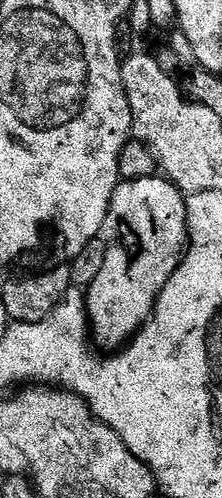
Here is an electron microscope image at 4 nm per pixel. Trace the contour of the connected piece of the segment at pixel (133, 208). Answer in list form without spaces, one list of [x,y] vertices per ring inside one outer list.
[[[155,174],[139,180],[122,180],[110,203],[100,239],[106,245],[104,266],[85,293],[92,336],[104,350],[116,350],[133,339],[154,311],[154,303],[188,243],[187,197],[174,183]]]

